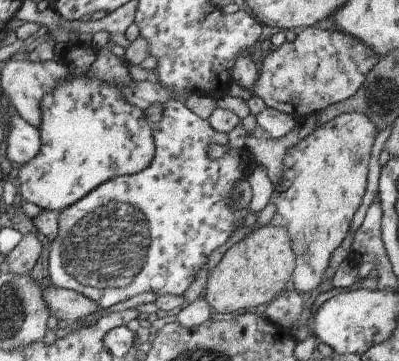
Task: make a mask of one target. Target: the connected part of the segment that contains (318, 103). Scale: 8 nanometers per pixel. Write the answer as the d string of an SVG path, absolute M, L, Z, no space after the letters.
M306 28L291 42L284 42L279 48L269 48L260 61L260 70L257 82L249 88L241 88L238 82L232 81L227 87L229 96L249 100L252 96L258 96L268 108L287 113L296 118L305 117L308 114L320 113L329 105L344 101L352 97L370 73L372 67L380 61L381 57L363 41L353 35L340 30L324 30L320 28Z

